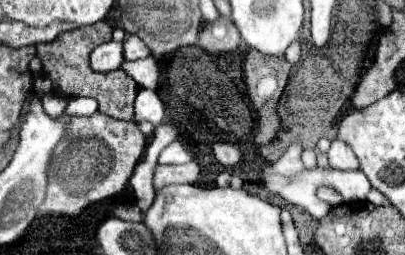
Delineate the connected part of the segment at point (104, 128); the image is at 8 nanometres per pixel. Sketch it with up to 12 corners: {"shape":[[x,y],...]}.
{"shape":[[72,117],[46,215],[118,195],[146,147],[132,121]]}

